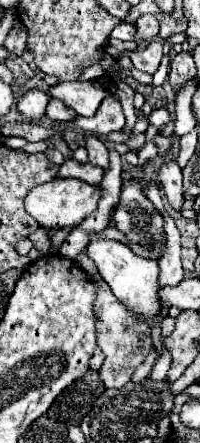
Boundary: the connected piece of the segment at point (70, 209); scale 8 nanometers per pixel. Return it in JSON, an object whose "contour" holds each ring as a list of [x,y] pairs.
{"contour":[[[58,176],[42,186],[32,188],[26,194],[24,204],[26,204],[28,214],[34,216],[40,226],[44,226],[44,228],[72,228],[72,226],[78,226],[86,216],[90,216],[96,210],[98,200],[100,200],[100,192],[96,186],[90,186],[84,180]]]}

